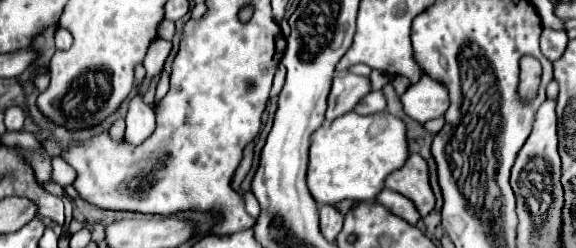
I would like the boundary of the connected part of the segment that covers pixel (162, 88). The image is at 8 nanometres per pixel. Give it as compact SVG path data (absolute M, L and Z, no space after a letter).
M165 69L162 70L162 73L159 75L157 87L156 87L156 93L155 93L155 102L158 103L169 91L170 85L169 85L169 75L165 71Z

